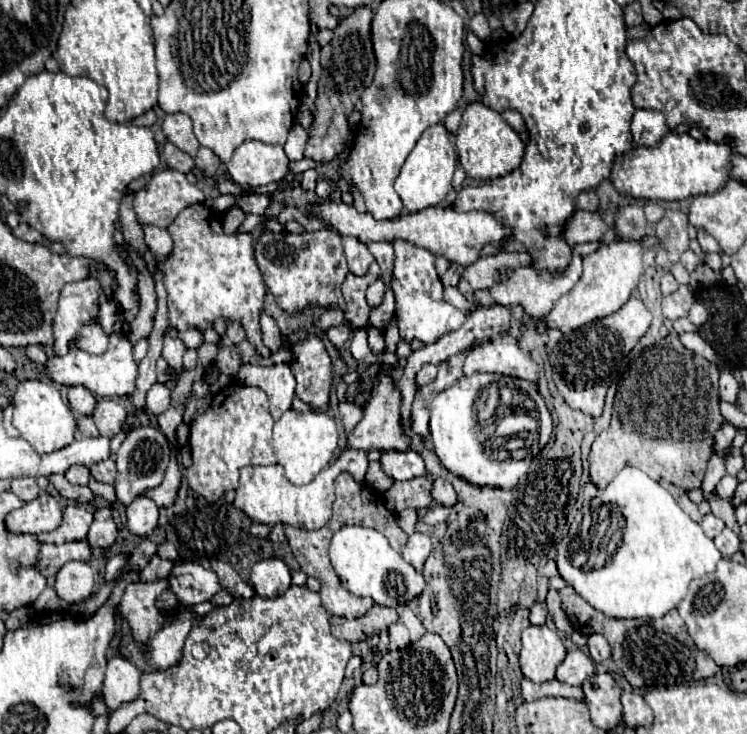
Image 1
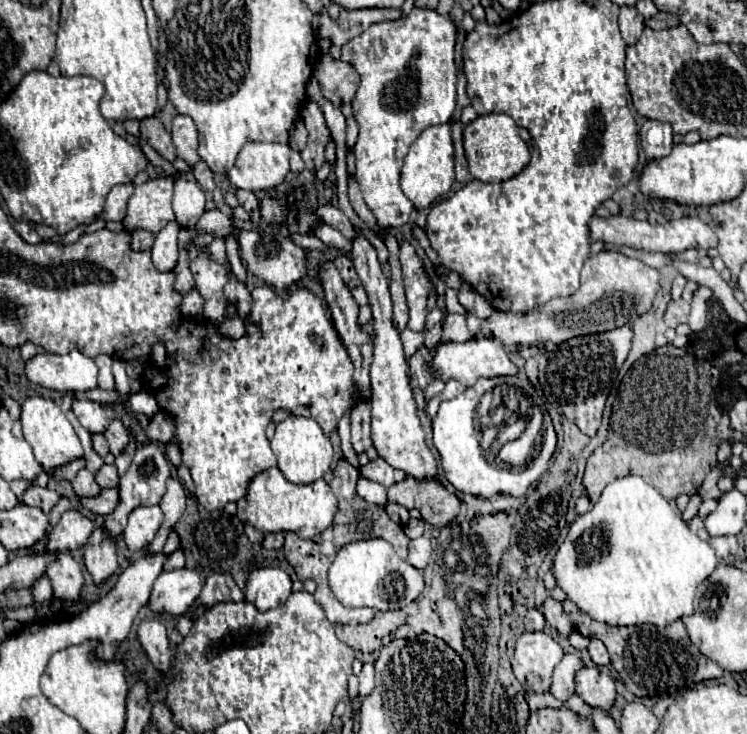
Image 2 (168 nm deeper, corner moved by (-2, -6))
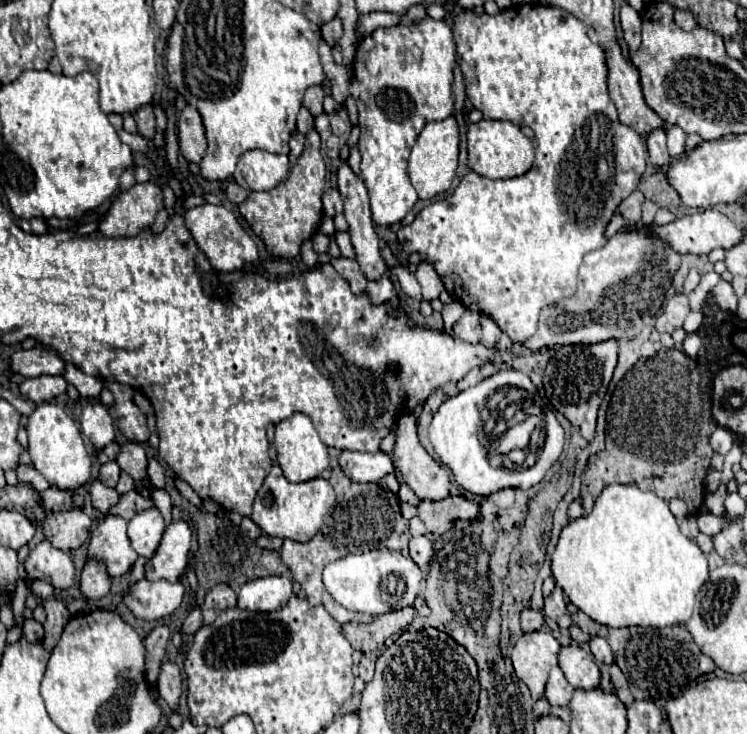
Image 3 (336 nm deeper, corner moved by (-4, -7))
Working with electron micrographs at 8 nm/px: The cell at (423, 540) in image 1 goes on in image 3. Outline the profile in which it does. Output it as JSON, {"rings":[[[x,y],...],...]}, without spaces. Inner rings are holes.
{"rings":[[[412,537],[410,541],[410,557],[414,559],[414,563],[420,567],[420,569],[426,569],[428,567],[428,561],[432,559],[432,541],[428,537]]]}

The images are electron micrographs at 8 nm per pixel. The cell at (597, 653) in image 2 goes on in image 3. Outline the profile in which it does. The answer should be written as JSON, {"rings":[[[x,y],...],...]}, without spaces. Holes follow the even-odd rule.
{"rings":[[[592,637],[588,645],[590,645],[590,651],[594,653],[596,661],[600,661],[600,663],[604,663],[604,665],[612,665],[612,663],[614,663],[614,655],[612,655],[612,649],[610,649],[610,645],[608,645],[606,639],[602,639],[602,637]]]}

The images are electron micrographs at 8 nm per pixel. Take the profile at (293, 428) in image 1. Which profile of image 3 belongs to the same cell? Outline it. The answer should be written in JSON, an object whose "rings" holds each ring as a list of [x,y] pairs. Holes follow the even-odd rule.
{"rings":[[[294,413],[292,417],[280,421],[276,425],[276,437],[274,437],[274,447],[278,453],[278,465],[284,471],[284,477],[292,483],[302,483],[316,479],[326,467],[328,467],[328,447],[320,441],[312,421],[304,413]]]}

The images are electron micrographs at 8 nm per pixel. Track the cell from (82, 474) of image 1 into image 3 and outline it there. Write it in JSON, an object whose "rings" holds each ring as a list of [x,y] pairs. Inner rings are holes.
{"rings":[[[92,481],[88,485],[88,491],[90,491],[90,497],[92,497],[92,505],[104,515],[108,515],[110,507],[114,507],[120,499],[120,495],[112,487],[104,487],[100,481]]]}

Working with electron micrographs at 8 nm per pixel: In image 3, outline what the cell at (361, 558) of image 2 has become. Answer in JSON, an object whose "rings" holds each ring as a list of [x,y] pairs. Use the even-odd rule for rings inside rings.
{"rings":[[[372,549],[362,555],[346,555],[324,567],[324,585],[328,593],[346,609],[362,611],[370,615],[382,615],[388,611],[412,605],[418,591],[422,573],[416,563],[392,549]]]}

